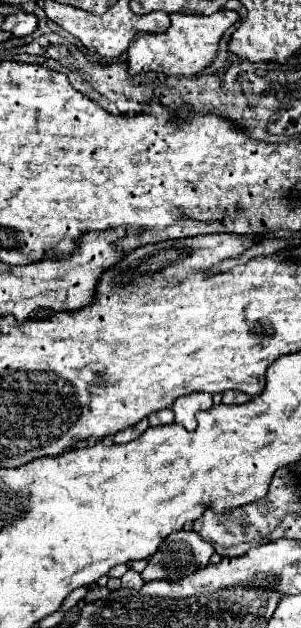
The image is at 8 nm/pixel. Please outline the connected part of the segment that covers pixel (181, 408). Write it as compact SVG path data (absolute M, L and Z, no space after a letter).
M191 393L191 395L183 395L175 401L175 405L171 407L175 411L175 423L183 425L187 431L193 431L197 427L197 419L195 413L201 409L209 409L213 405L213 397L207 393Z

